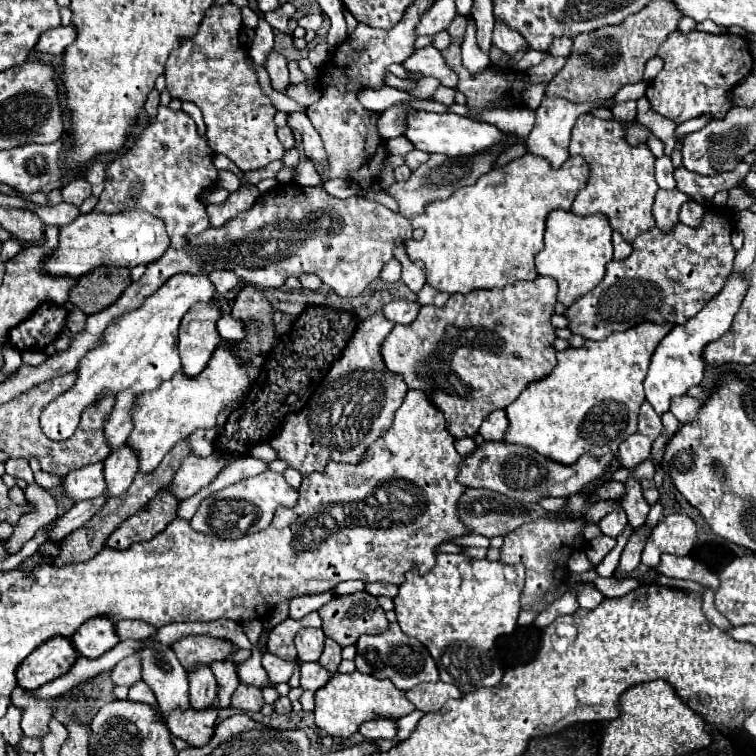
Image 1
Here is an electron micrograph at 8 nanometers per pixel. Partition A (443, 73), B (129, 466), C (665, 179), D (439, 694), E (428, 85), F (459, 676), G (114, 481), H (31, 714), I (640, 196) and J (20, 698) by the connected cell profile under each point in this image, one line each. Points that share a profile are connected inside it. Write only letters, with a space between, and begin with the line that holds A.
A
B G
C
D
E
F
H J
I

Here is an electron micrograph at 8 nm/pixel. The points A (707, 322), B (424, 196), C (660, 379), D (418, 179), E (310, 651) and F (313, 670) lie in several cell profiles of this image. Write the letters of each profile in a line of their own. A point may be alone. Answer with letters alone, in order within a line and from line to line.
A C
B D
E
F

